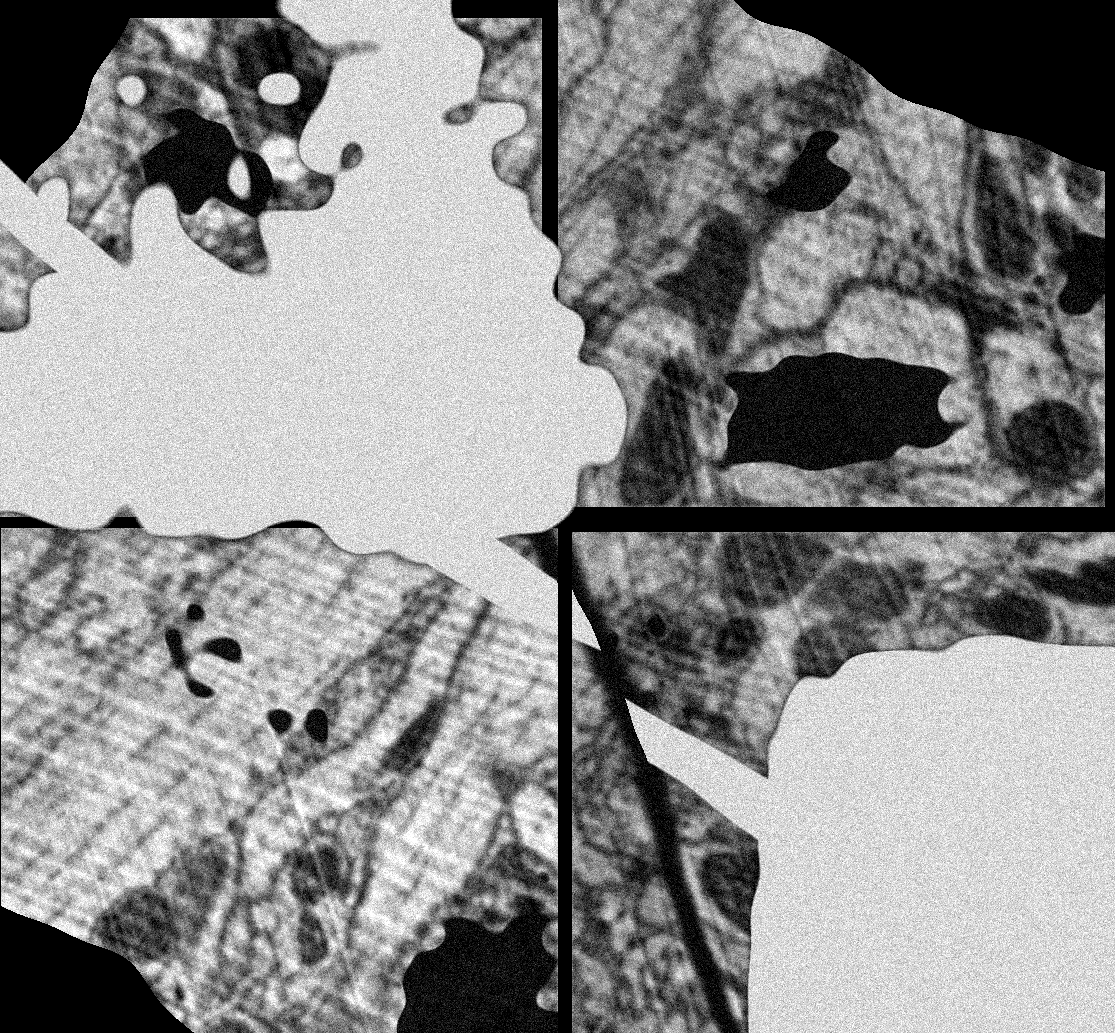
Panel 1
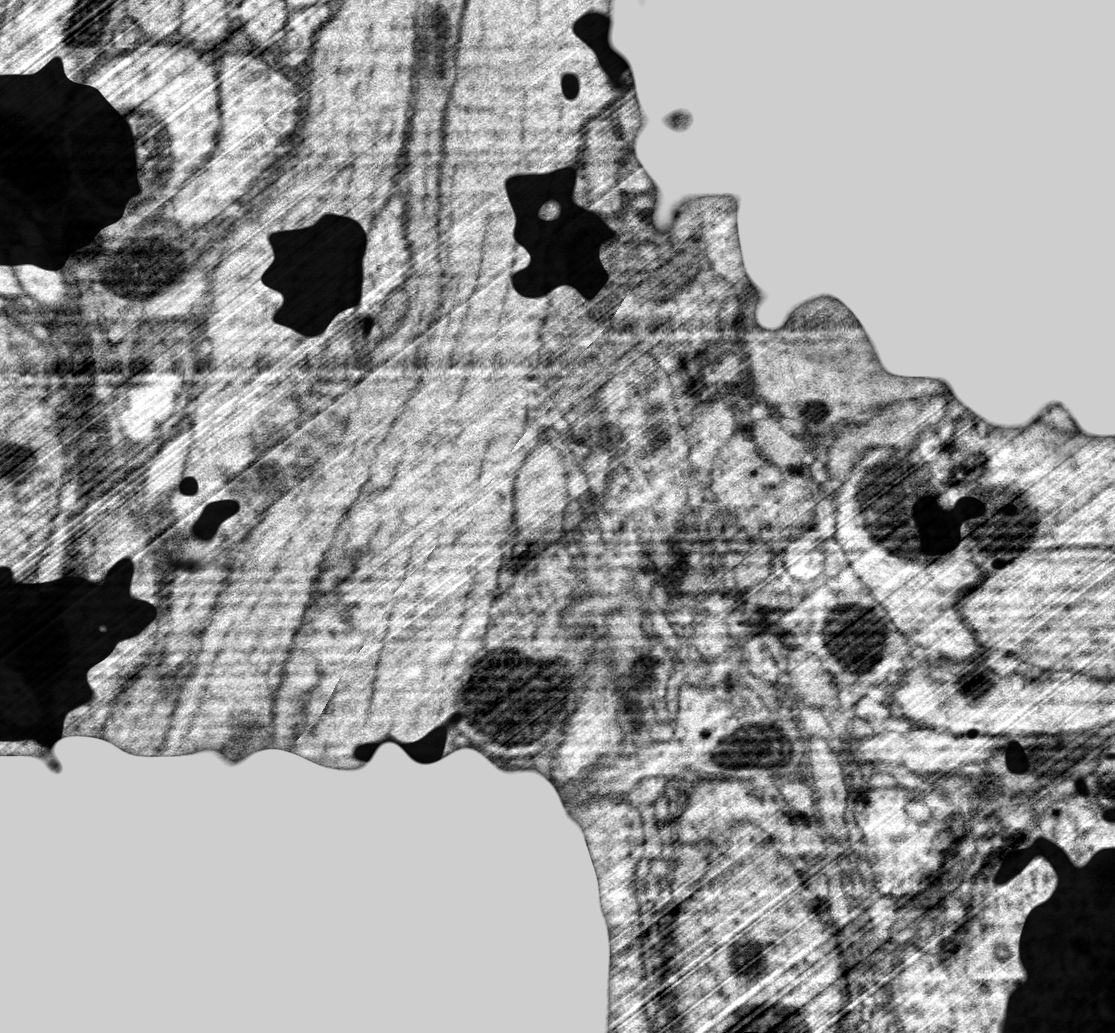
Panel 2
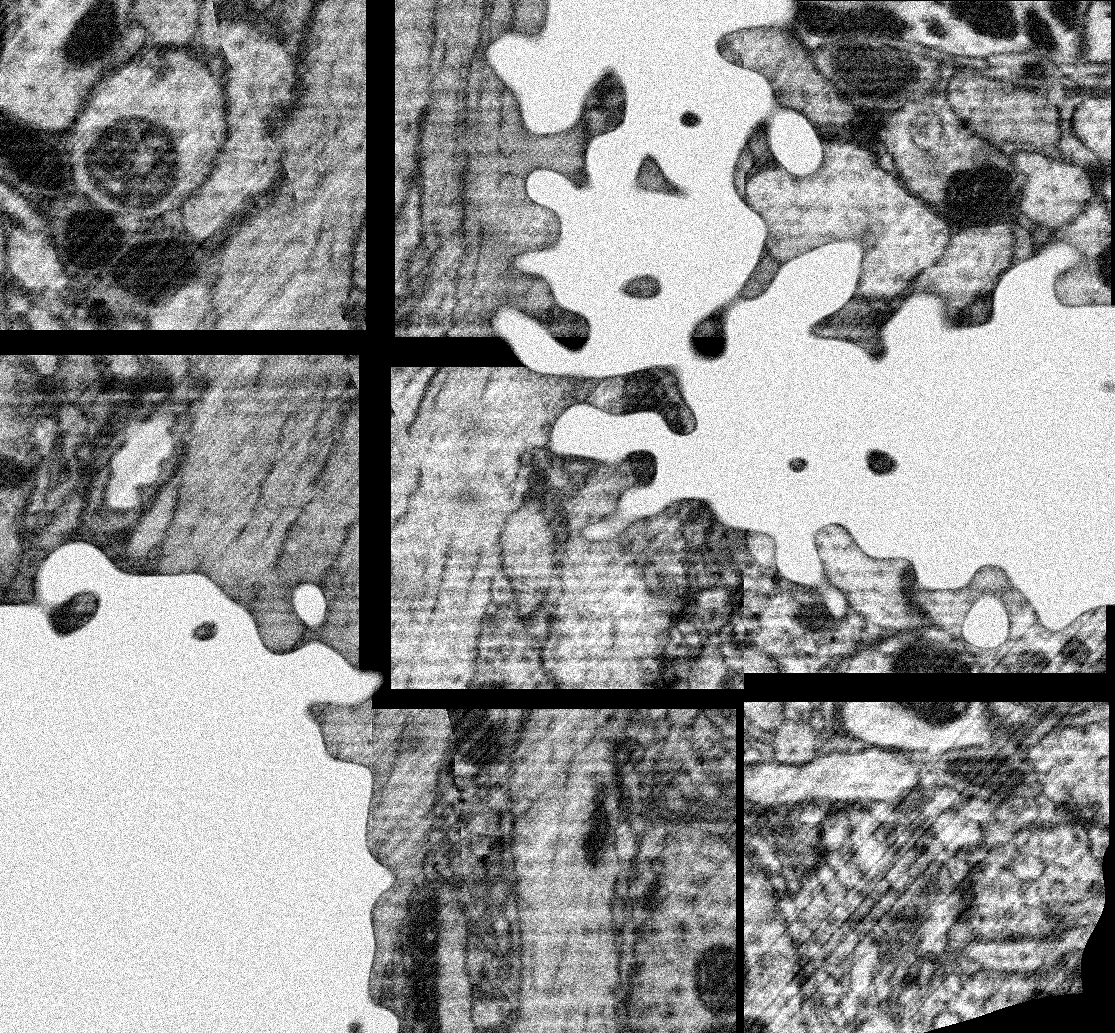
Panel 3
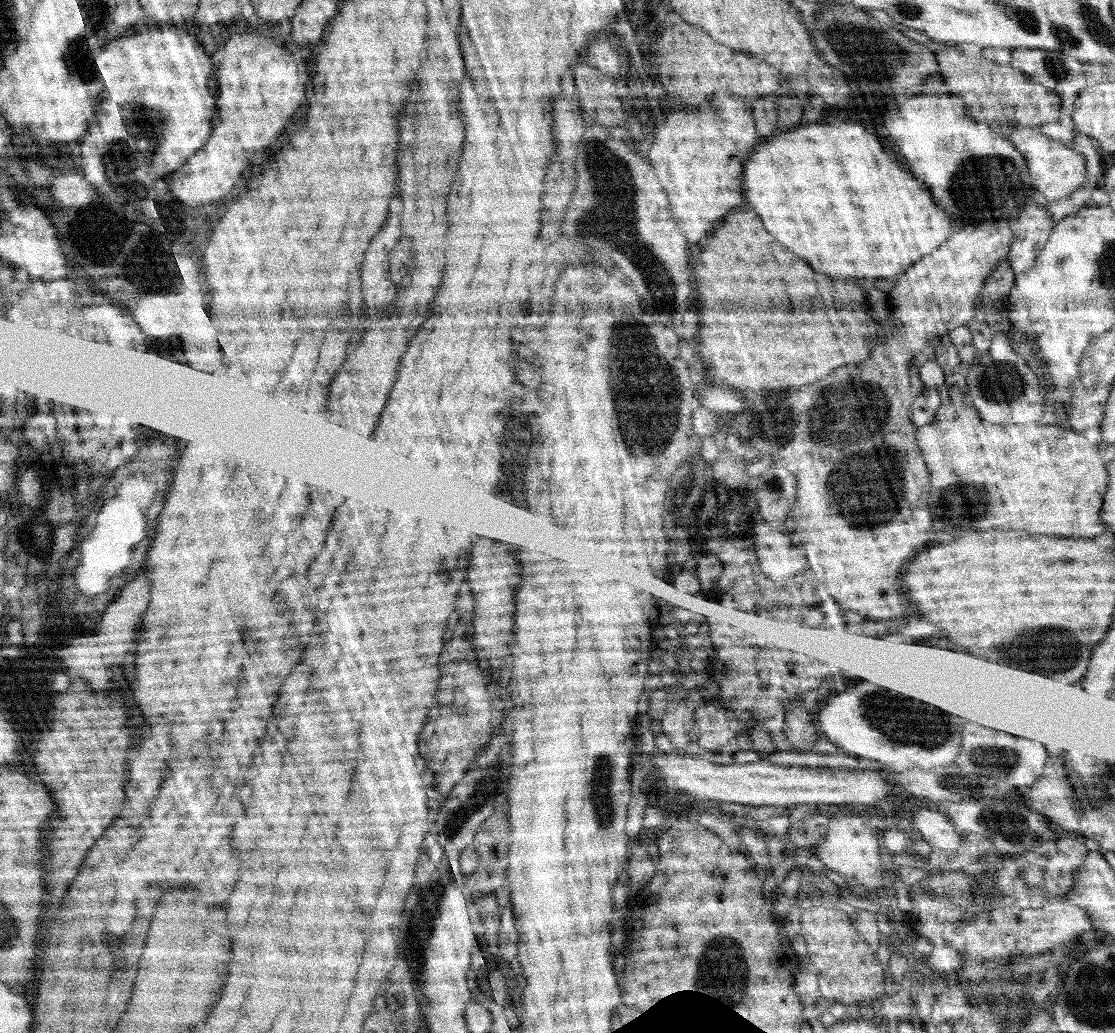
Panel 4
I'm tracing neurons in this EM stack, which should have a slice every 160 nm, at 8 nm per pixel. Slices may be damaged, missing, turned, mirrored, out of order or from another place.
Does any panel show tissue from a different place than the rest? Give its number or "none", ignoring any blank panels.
none

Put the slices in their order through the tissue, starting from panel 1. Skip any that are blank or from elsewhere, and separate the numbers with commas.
1, 4, 3, 2

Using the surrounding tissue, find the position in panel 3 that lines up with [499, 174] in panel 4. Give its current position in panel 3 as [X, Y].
[513, 188]

